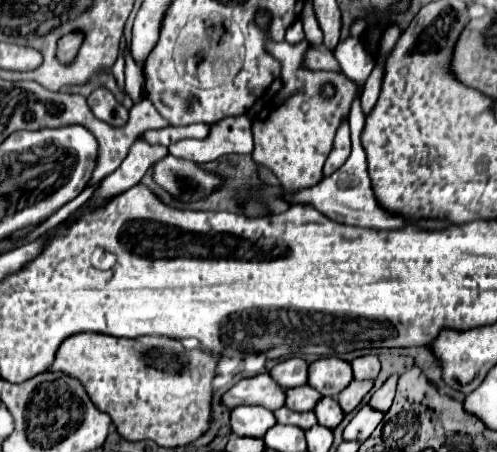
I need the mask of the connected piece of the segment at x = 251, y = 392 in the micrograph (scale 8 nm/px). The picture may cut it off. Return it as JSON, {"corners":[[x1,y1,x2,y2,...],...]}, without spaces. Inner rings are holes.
{"corners":[[256,374,252,378,242,378,228,392,224,392,222,404,226,408,254,404,274,412,284,406,284,388,274,384,268,374]]}

